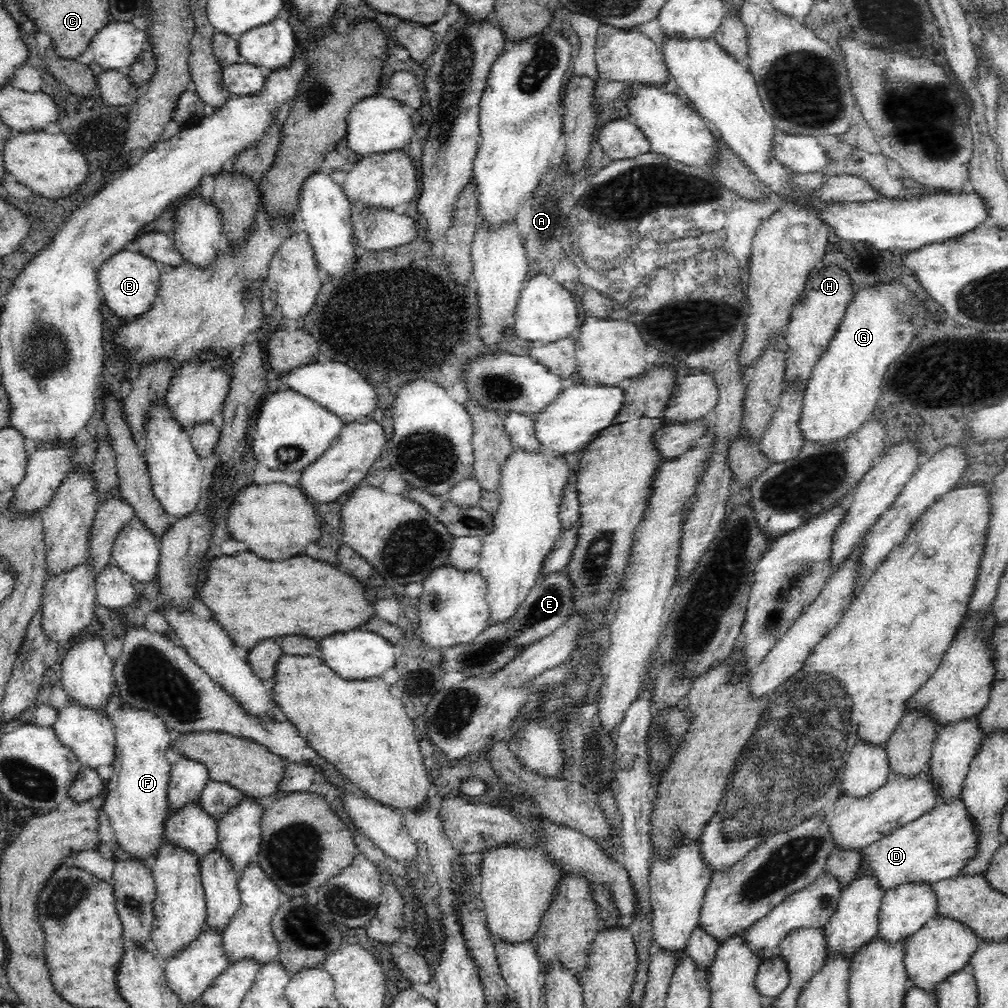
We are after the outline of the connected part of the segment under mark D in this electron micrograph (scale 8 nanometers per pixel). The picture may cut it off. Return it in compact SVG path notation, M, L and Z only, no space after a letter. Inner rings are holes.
M962 799L938 804L927 814L884 835L861 849L861 862L874 871L880 889L888 890L906 882L936 883L961 874L964 865L977 857L979 834L976 823Z

